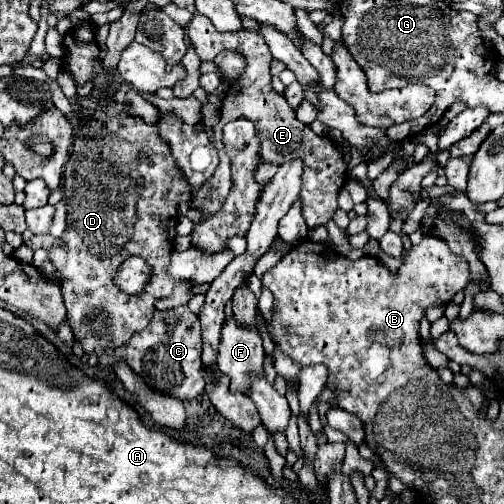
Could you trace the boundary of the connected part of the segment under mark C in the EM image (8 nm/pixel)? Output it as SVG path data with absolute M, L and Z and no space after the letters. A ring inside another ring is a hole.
M177 306L177 308L165 310L165 312L155 312L149 326L145 326L141 332L135 332L123 346L115 348L115 352L111 356L101 358L101 364L105 364L105 360L111 364L115 358L123 358L157 392L169 394L169 396L179 398L179 400L191 400L191 398L197 398L197 396L203 394L203 378L199 374L199 366L201 366L201 330L199 330L199 320L189 310L189 306Z

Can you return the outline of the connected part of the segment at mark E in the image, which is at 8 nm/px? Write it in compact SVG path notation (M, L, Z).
M195 14L193 20L187 26L187 34L191 44L195 46L197 54L201 60L213 60L219 52L223 50L231 50L231 52L239 52L245 58L245 68L241 78L237 78L231 86L227 98L222 101L221 120L215 126L215 138L213 144L219 150L219 166L215 170L215 174L211 176L211 180L199 190L197 198L191 200L193 208L199 208L203 212L203 218L209 218L209 214L215 214L221 210L221 204L225 202L229 190L231 190L231 162L229 156L225 154L223 148L223 126L225 121L233 121L237 119L251 120L255 122L255 130L257 136L261 138L261 158L263 162L273 162L273 164L283 164L287 160L295 160L301 158L303 162L303 174L301 174L301 192L299 192L299 200L301 200L301 212L303 218L307 222L309 228L327 224L335 210L337 210L337 194L341 190L341 186L345 184L347 178L347 166L343 162L343 154L339 154L339 150L333 146L331 138L327 136L317 136L309 124L303 124L297 120L295 110L287 104L287 100L283 98L283 94L273 92L271 88L271 72L269 72L269 64L271 64L271 52L267 50L267 44L263 42L263 38L259 38L259 34L251 32L251 30L237 30L237 32L219 32L215 30L215 26L211 26L209 18L203 18L201 14Z

